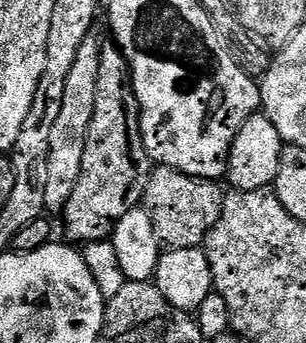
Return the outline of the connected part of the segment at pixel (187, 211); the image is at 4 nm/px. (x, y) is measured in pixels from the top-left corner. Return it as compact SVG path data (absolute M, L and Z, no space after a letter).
M161 166L155 167L150 173L144 207L152 218L152 226L159 245L165 246L167 249L197 248L205 245L206 236L214 229L222 213L224 192L223 189L220 190L218 187L219 185L212 180L198 180L180 170L172 170Z

